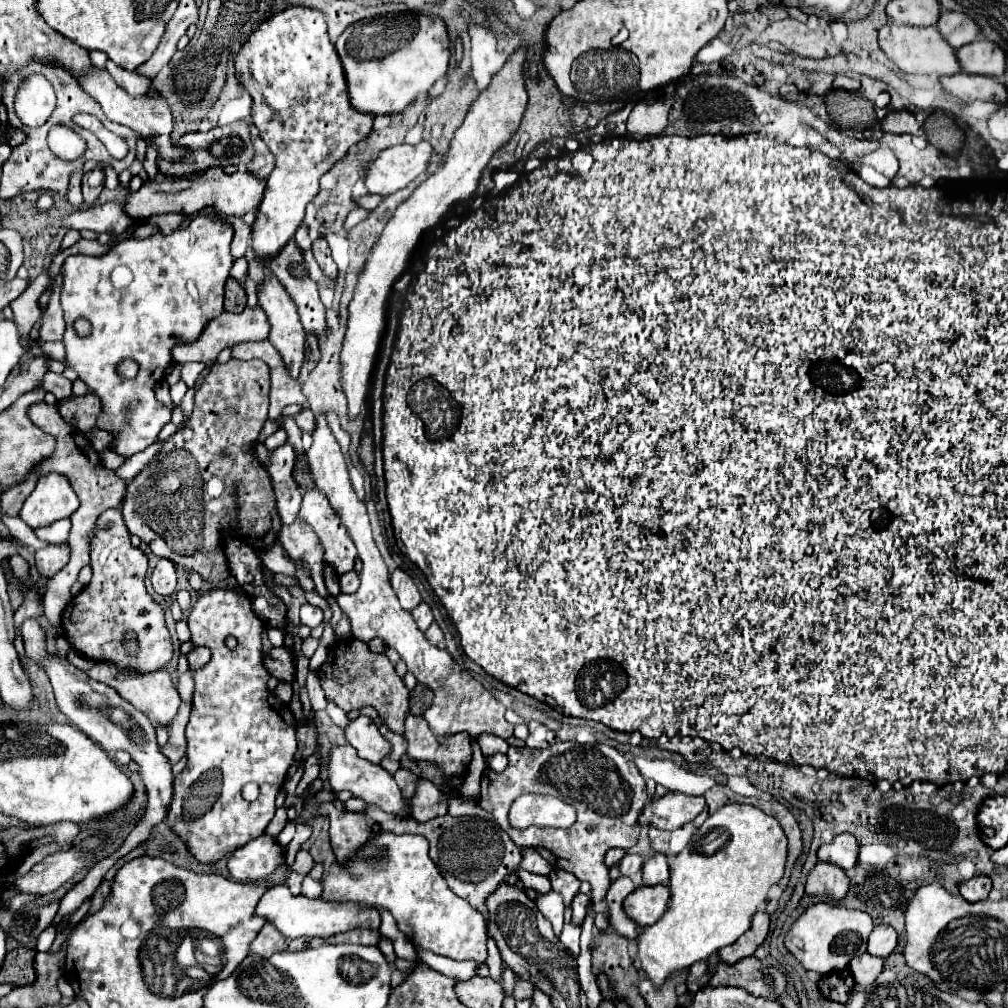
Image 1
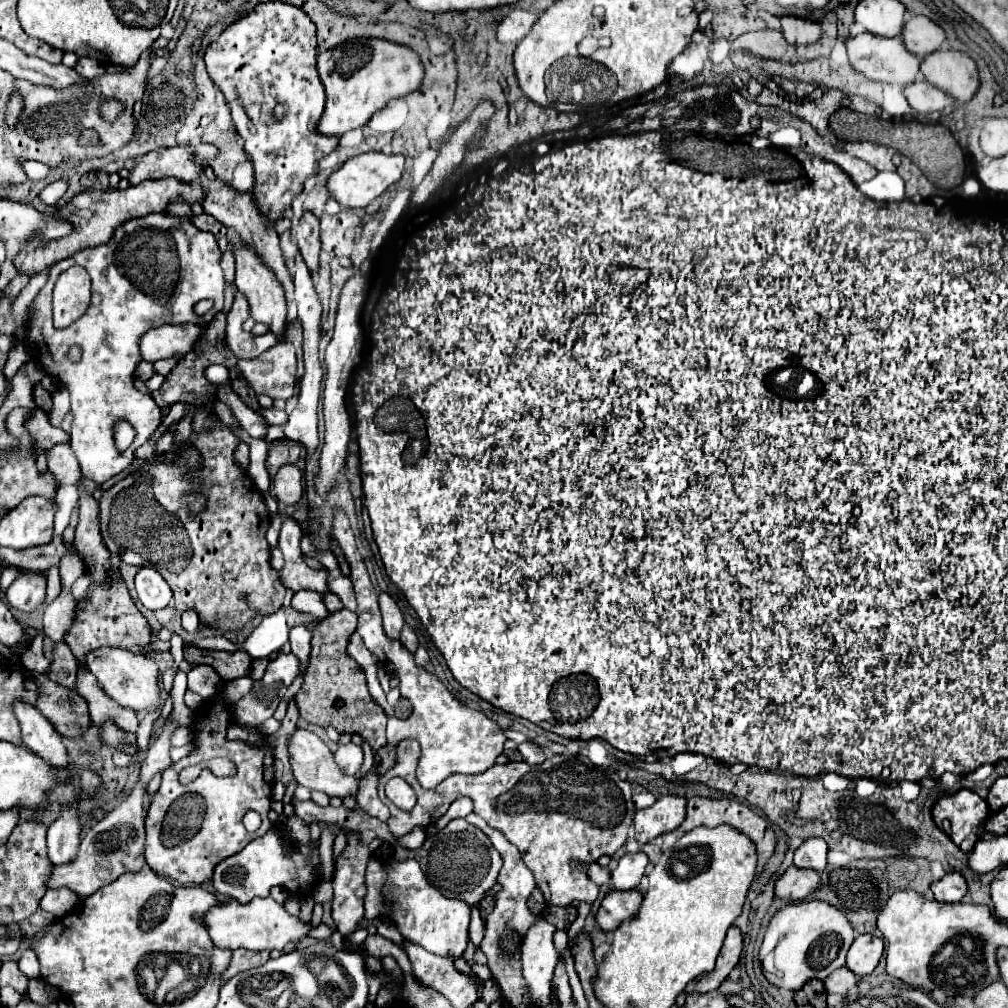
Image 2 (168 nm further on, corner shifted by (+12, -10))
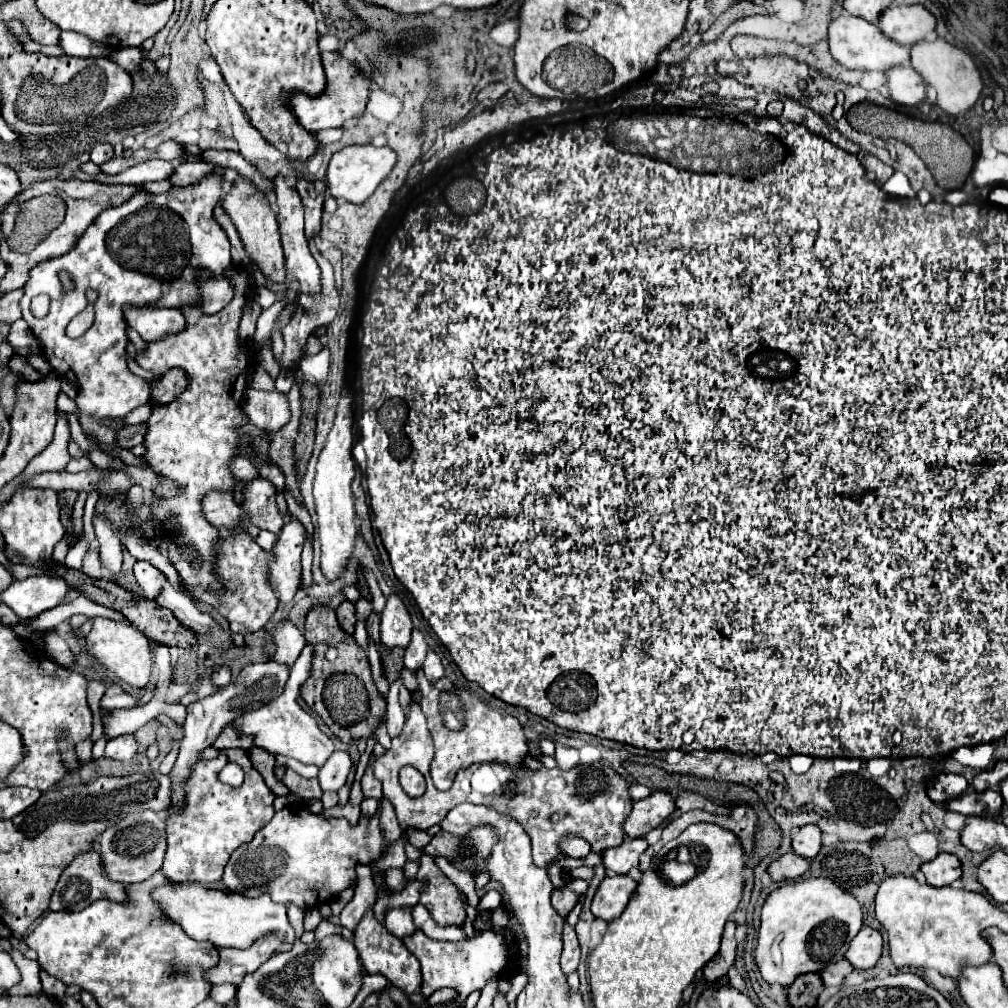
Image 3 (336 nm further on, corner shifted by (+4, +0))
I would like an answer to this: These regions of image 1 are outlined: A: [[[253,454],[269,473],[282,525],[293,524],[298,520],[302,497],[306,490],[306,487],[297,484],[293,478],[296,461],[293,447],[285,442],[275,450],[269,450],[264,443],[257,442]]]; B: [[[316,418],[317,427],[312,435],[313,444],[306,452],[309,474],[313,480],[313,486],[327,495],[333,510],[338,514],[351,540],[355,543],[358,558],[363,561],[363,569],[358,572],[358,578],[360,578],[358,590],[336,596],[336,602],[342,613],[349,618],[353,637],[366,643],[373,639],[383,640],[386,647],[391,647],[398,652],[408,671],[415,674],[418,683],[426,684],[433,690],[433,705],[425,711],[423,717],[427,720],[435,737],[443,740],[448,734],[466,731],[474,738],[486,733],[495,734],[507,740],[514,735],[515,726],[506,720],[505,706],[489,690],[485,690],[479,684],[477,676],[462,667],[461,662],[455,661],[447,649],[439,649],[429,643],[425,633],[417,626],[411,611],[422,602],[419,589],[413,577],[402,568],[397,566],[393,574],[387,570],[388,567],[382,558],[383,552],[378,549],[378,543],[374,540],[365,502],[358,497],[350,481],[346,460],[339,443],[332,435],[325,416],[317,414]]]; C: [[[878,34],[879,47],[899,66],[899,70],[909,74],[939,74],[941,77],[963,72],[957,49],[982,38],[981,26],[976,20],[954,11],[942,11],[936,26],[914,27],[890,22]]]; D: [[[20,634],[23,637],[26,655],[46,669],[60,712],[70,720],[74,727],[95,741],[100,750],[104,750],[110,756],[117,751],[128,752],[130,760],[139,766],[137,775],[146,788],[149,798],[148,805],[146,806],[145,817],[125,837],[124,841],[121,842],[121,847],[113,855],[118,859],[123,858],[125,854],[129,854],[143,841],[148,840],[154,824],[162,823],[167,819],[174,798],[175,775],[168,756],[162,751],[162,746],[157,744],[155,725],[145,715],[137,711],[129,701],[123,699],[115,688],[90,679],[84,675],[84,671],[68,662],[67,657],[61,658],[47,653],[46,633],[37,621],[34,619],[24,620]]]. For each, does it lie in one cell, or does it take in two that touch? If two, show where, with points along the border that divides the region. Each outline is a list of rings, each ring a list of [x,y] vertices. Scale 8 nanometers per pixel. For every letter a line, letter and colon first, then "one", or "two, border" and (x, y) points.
A: one
B: two, border (390, 574), (390, 586), (398, 602), (404, 609), (410, 611)
C: two, border (935, 27), (944, 38), (956, 50)
D: one

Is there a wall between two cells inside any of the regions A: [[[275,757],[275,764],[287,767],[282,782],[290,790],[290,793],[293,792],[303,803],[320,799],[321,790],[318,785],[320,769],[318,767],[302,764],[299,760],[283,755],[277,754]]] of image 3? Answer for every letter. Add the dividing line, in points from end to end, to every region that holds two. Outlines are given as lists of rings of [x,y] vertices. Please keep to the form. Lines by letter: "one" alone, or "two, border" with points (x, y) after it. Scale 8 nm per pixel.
A: two, border (287, 767), (294, 769), (303, 777), (317, 777)

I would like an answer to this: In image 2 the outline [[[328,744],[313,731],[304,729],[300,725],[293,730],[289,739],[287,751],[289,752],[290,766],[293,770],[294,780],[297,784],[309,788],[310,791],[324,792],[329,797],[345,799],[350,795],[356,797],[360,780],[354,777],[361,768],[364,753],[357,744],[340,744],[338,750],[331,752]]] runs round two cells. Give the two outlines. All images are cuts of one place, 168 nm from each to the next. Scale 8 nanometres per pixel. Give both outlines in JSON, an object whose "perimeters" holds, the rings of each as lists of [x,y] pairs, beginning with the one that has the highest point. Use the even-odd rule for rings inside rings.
{"perimeters":[[[[300,725],[293,730],[289,739],[287,751],[289,752],[290,766],[293,770],[294,780],[297,784],[309,788],[310,791],[324,792],[329,797],[345,799],[350,795],[356,797],[360,780],[354,776],[346,776],[335,765],[334,754],[327,746],[328,744],[313,731],[304,729]]],[[[340,744],[338,750],[334,752],[335,765],[339,767],[342,774],[354,776],[361,768],[364,760],[364,753],[361,746],[357,744]]]]}

